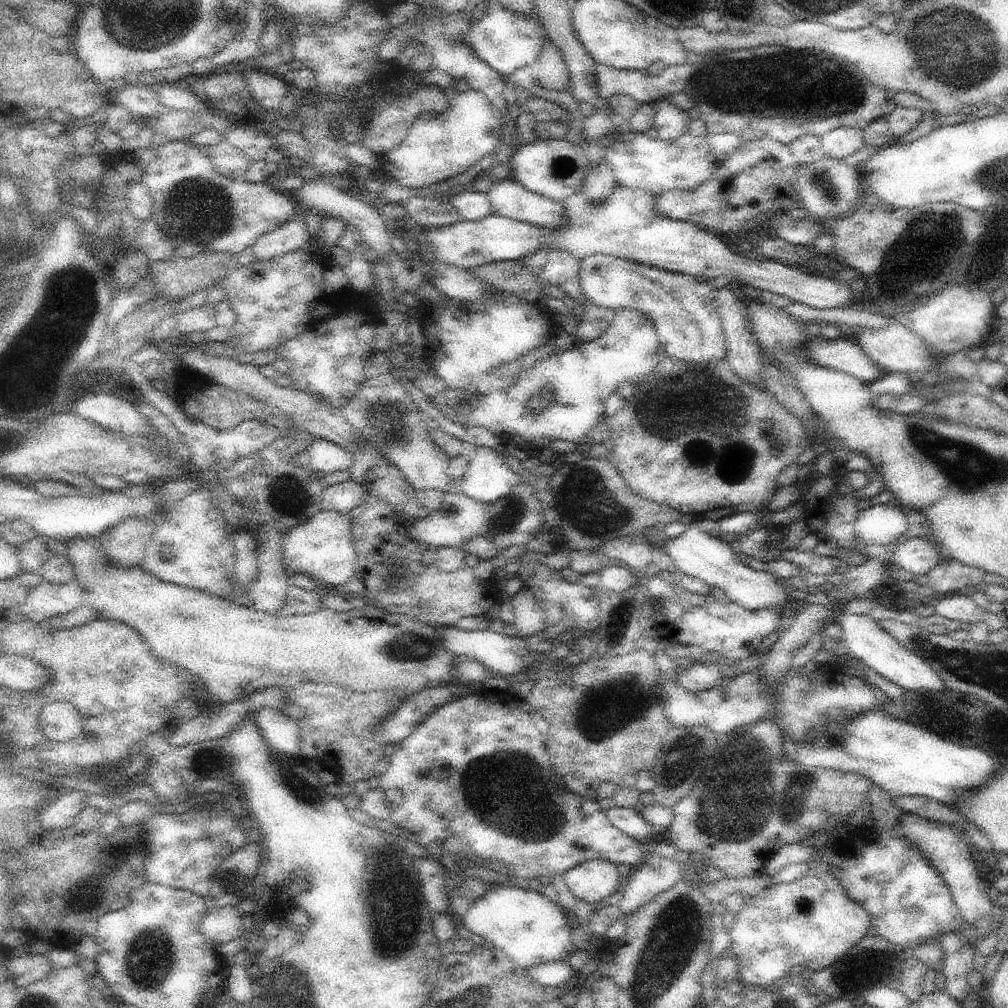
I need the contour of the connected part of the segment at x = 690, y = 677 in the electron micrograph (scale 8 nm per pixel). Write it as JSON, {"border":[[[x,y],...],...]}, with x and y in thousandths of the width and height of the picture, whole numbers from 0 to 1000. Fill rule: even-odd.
{"border":[[[688,657],[682,663],[674,665],[670,670],[675,681],[687,687],[694,687],[714,680],[718,671],[715,665],[715,657]]]}

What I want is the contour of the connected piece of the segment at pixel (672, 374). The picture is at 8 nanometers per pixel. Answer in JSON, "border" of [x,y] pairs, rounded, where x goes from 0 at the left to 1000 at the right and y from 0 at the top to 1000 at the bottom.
{"border":[[[656,349],[654,354],[656,355],[654,364],[646,375],[631,383],[625,398],[621,398],[615,408],[601,417],[600,423],[607,438],[610,440],[605,454],[609,457],[620,479],[627,485],[629,490],[655,500],[665,501],[676,509],[687,510],[689,514],[714,517],[734,509],[752,509],[757,505],[761,506],[762,500],[770,492],[770,485],[773,482],[770,477],[772,470],[778,464],[790,458],[792,452],[795,452],[805,444],[805,438],[802,437],[792,414],[787,412],[781,405],[778,405],[778,402],[774,401],[774,398],[770,397],[770,394],[762,386],[747,384],[745,381],[738,379],[735,373],[726,367],[722,358],[695,362],[669,357],[659,349]]]}

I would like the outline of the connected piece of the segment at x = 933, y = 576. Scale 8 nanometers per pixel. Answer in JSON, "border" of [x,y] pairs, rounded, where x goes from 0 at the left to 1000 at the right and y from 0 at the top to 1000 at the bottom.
{"border":[[[946,553],[934,556],[921,569],[920,580],[933,592],[946,589],[957,581],[976,577],[977,566],[954,560]]]}

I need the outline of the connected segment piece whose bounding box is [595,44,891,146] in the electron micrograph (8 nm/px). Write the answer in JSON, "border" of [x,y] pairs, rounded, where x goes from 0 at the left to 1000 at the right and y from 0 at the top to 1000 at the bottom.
{"border":[[[768,44],[768,46],[756,45],[754,48],[748,48],[748,50],[731,50],[731,51],[718,51],[717,53],[708,53],[704,55],[684,55],[684,61],[678,64],[664,64],[654,74],[642,74],[638,70],[622,70],[621,68],[610,68],[606,65],[600,64],[599,63],[591,63],[590,74],[593,93],[597,98],[603,99],[607,94],[620,93],[628,95],[635,103],[637,102],[649,102],[651,98],[658,98],[661,95],[669,95],[672,91],[685,90],[685,93],[690,100],[689,112],[692,116],[696,117],[699,121],[701,131],[704,134],[713,134],[714,132],[726,132],[732,134],[736,139],[749,140],[756,136],[766,136],[768,139],[774,140],[776,143],[783,145],[783,143],[798,134],[812,134],[814,136],[816,133],[823,131],[831,126],[849,126],[854,130],[860,125],[863,125],[865,121],[871,119],[877,113],[877,105],[882,103],[884,100],[879,98],[877,90],[870,85],[867,85],[859,74],[842,60],[834,59],[832,56],[823,54],[813,50],[786,50],[780,48],[780,46]]]}

